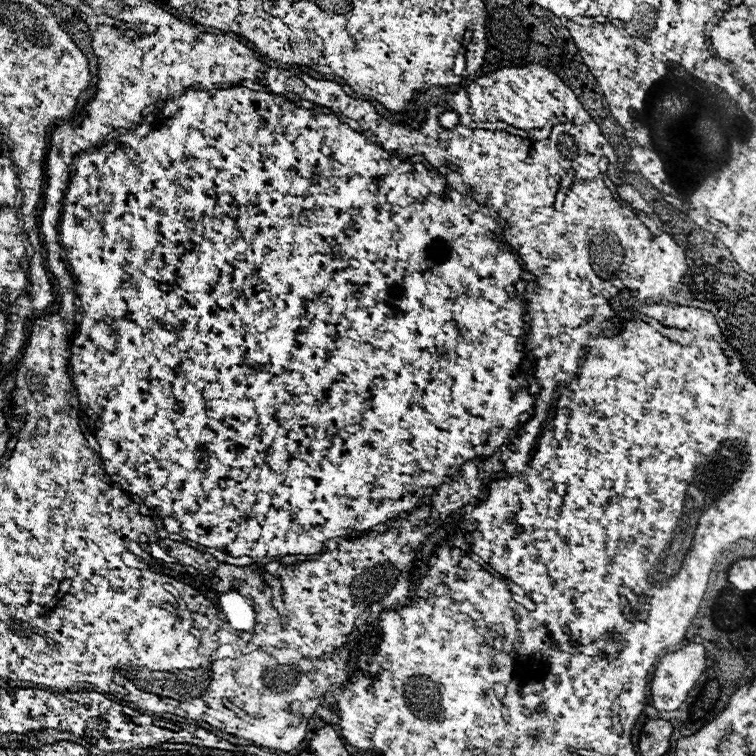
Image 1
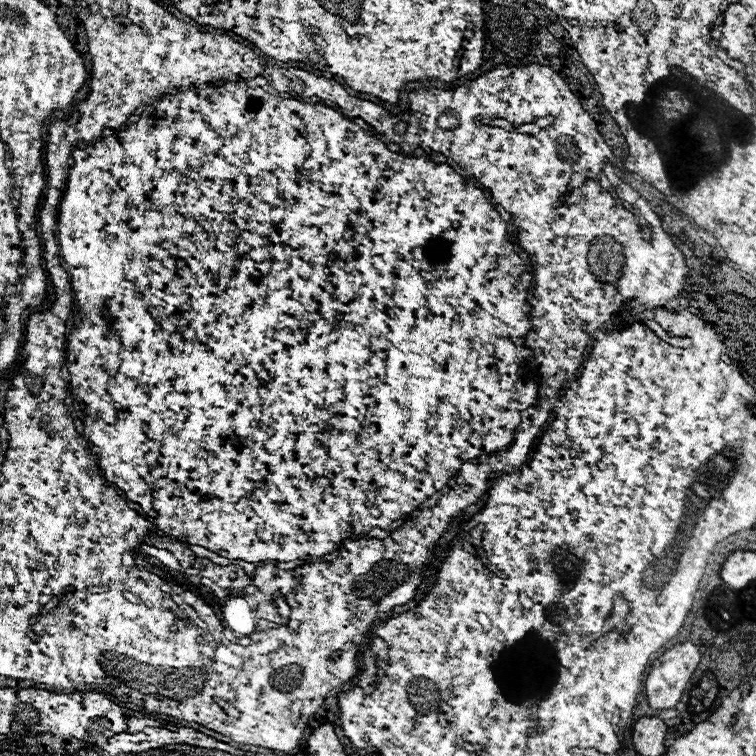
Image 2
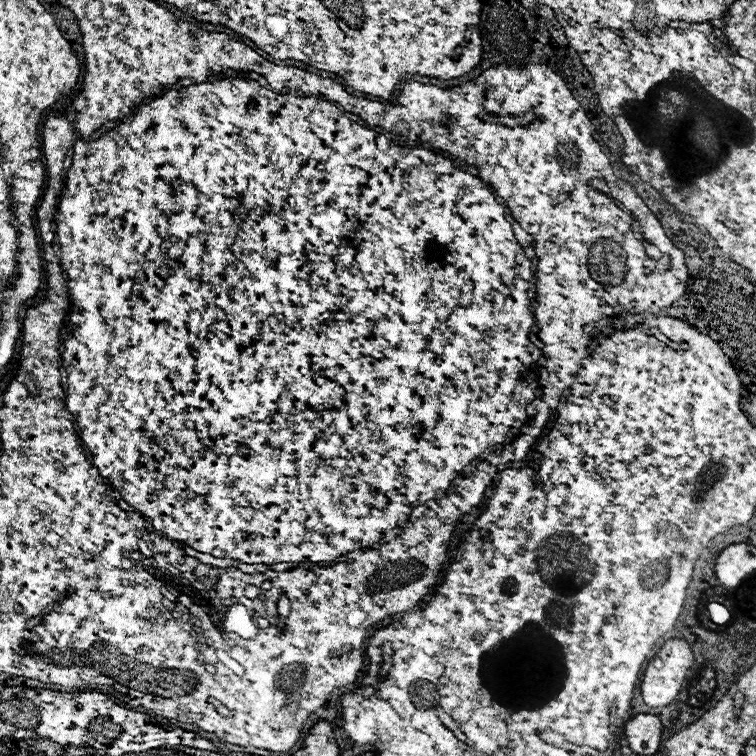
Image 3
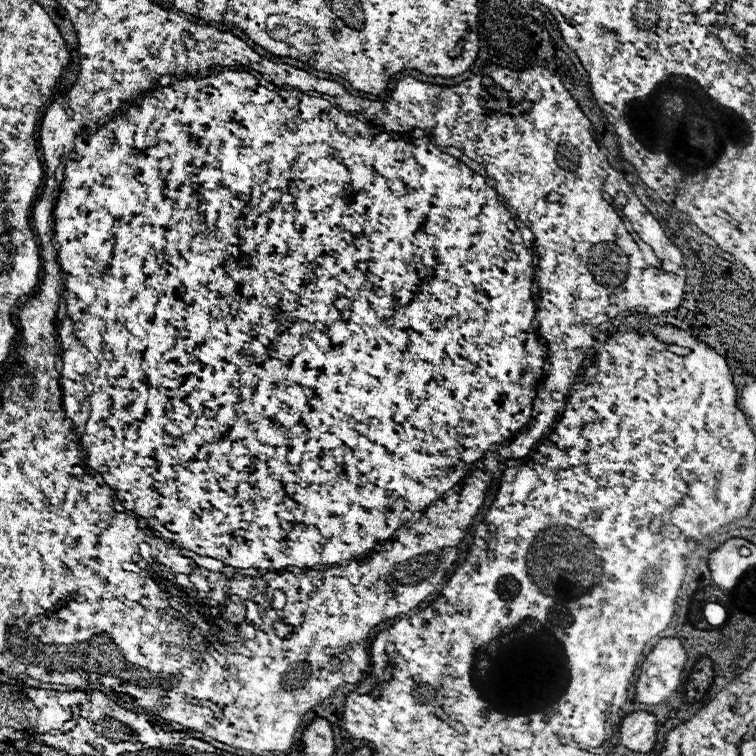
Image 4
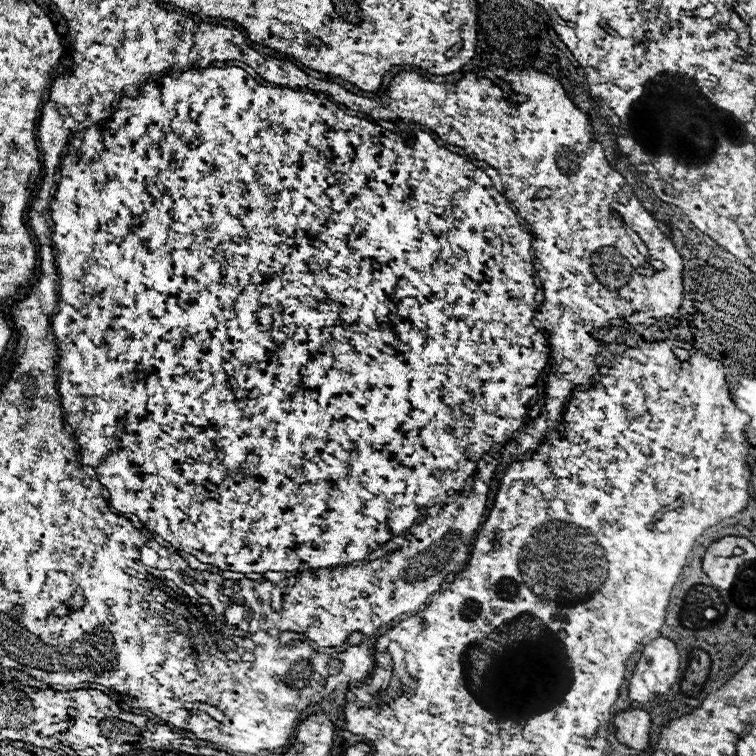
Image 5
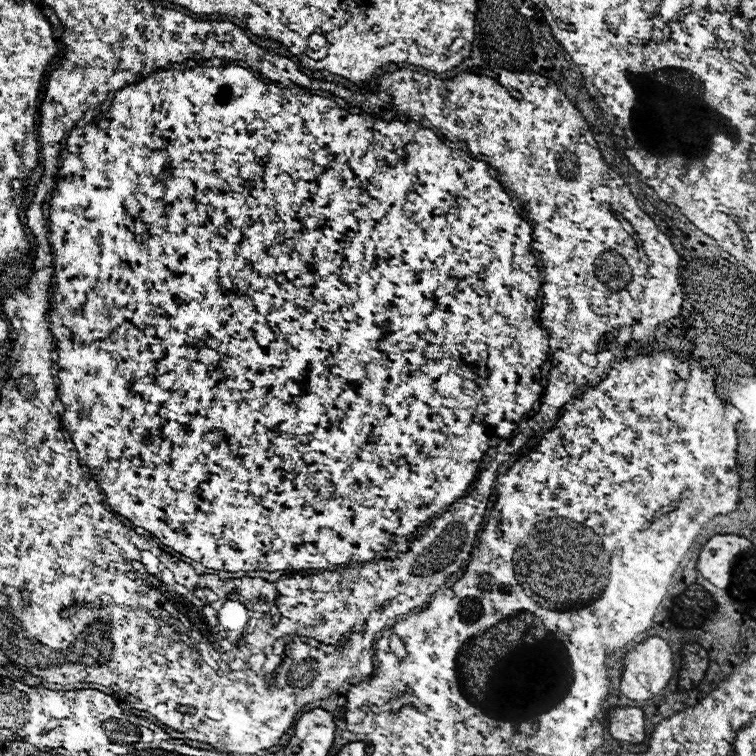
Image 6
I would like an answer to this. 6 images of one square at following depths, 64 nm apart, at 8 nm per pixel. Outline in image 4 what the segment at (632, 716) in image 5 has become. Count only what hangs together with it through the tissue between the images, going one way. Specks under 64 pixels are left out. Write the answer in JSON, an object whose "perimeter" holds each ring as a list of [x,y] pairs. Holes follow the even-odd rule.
{"perimeter":[[[644,710],[626,714],[620,722],[620,740],[634,752],[652,752],[656,742],[656,716]]]}

